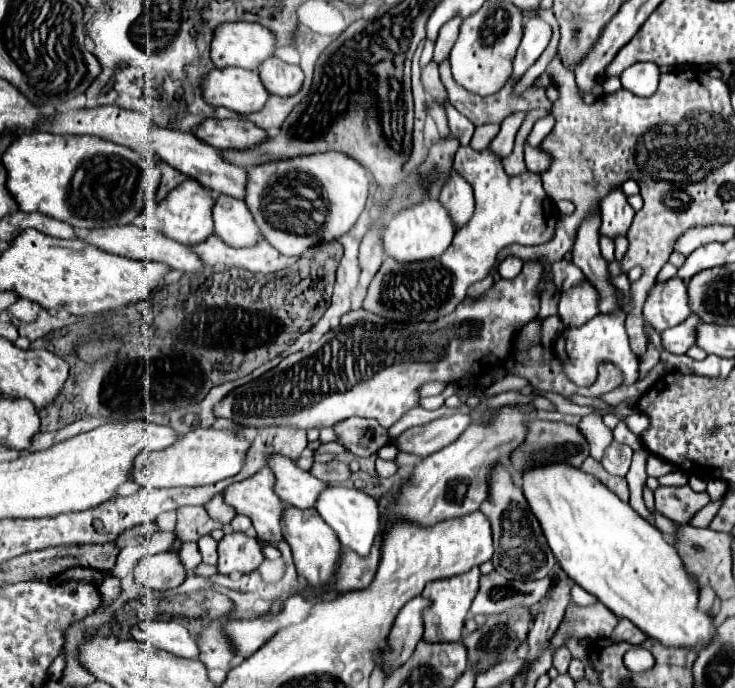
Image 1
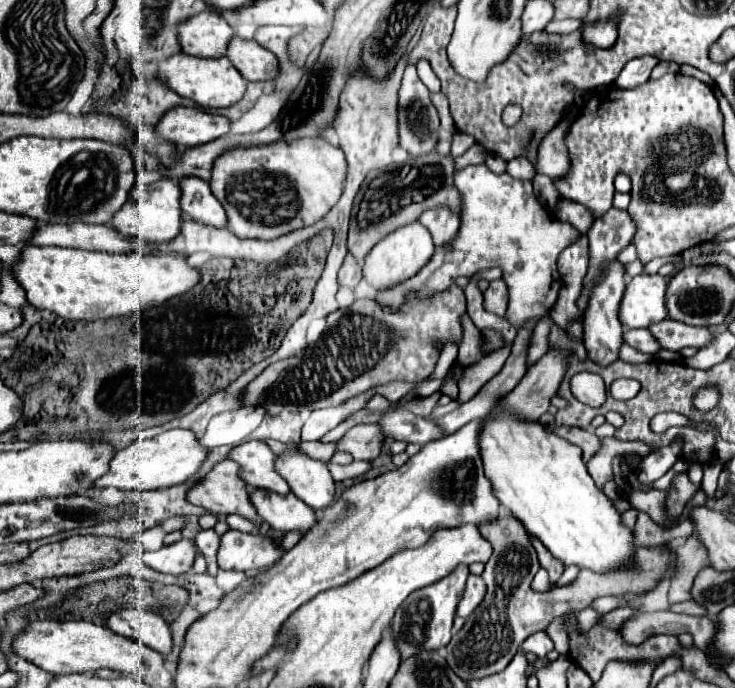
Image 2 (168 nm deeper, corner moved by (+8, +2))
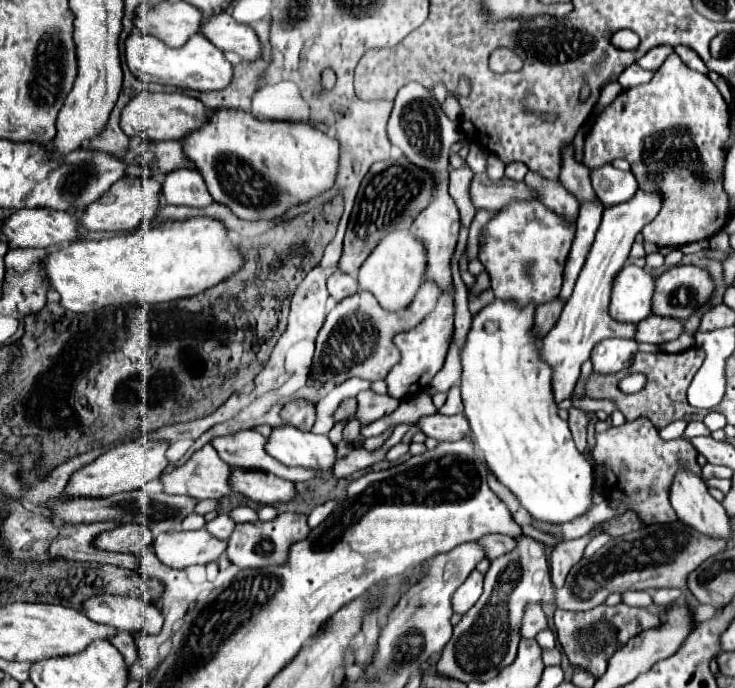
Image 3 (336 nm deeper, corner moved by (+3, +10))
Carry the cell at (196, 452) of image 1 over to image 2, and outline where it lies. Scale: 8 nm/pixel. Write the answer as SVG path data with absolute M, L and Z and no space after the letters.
M168 430L150 440L134 440L130 446L118 450L114 454L114 458L110 460L108 472L102 478L98 478L98 482L94 482L94 488L114 486L118 490L154 490L154 488L174 486L174 484L180 484L180 482L188 480L190 476L194 476L200 470L204 458L206 458L206 448L202 444L198 444L198 440L194 438L194 434L190 430Z

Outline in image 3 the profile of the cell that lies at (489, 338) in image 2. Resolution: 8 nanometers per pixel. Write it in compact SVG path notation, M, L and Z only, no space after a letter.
M497 298L491 306L485 306L483 312L473 316L461 352L461 398L471 424L473 442L477 442L495 478L515 494L519 504L535 520L565 524L585 516L593 506L593 466L587 456L577 450L567 422L557 416L557 404L551 394L551 368L539 360L539 344L531 336L533 312L533 306L519 308L513 302Z

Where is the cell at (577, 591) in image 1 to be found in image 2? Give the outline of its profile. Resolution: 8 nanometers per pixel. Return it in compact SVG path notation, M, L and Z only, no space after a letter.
M604 596L604 598L594 600L592 608L596 608L596 610L598 610L598 612L602 612L602 614L606 614L606 612L610 612L610 610L618 608L618 606L624 606L624 604L626 604L626 598L618 598L618 596Z

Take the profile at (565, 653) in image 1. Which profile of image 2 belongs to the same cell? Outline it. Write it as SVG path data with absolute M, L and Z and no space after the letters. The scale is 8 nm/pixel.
M538 632L538 634L532 634L530 638L526 638L526 642L522 644L522 650L534 652L538 658L544 658L550 650L554 650L554 644L546 632Z

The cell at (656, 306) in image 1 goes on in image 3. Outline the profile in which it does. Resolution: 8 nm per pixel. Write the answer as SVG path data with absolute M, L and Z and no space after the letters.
M627 264L619 278L615 278L615 290L611 292L609 312L619 322L641 322L653 314L655 276L645 268Z

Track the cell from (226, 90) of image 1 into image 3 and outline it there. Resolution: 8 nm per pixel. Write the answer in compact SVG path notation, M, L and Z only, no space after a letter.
M133 32L125 40L125 60L129 70L143 82L155 82L161 86L213 92L213 90L225 90L233 80L233 64L203 34L195 34L191 42L179 48L171 48L155 36L143 36L139 32Z

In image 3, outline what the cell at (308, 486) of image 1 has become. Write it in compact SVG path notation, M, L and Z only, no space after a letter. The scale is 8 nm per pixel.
M243 430L231 436L215 438L211 442L211 446L219 452L219 456L229 466L243 468L243 470L269 472L291 482L307 480L307 470L283 466L281 462L277 462L265 452L265 444L267 444L267 438L261 436L257 430Z

